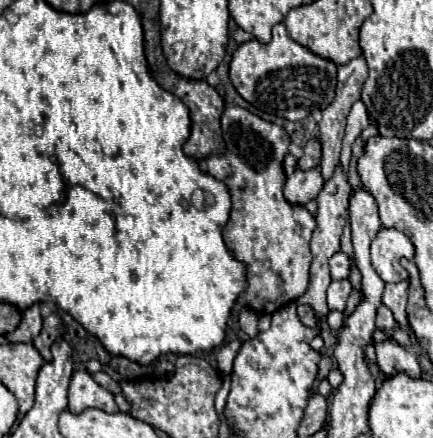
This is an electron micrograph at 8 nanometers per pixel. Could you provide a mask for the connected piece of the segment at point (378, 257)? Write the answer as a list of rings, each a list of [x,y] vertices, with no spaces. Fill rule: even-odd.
[[[382,226],[370,244],[370,258],[376,274],[384,282],[408,280],[408,272],[402,268],[400,258],[414,258],[414,248],[404,232]]]

